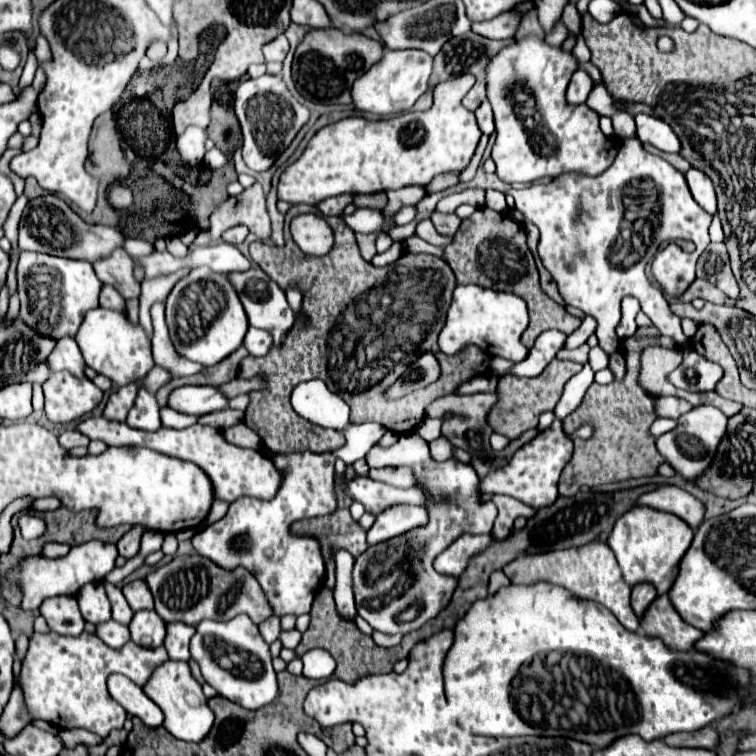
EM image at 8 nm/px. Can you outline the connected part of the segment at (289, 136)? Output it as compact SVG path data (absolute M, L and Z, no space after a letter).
M270 74L256 80L254 78L242 80L234 96L234 110L240 120L244 136L240 150L246 166L254 172L270 170L276 158L292 144L296 134L310 120L310 110L290 94L282 76L270 76Z

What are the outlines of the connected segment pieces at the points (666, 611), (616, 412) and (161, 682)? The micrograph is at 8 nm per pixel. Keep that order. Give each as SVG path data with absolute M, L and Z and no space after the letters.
M658 596L650 604L648 612L640 620L640 626L646 634L662 638L672 650L694 650L694 644L704 636L704 632L698 632L698 628L686 624L678 616L668 596Z
M630 336L620 342L620 352L626 358L626 376L618 382L600 386L592 384L576 412L572 412L564 422L562 428L566 434L572 434L580 424L590 422L594 424L594 438L588 442L582 442L578 438L572 440L574 444L574 456L570 464L564 468L560 478L560 496L574 496L580 492L580 486L600 486L608 482L622 482L630 478L642 478L642 476L656 476L662 460L660 454L654 454L654 436L650 436L650 426L658 418L654 412L654 396L650 396L638 382L640 372L640 356L646 348L658 346L658 348L678 348L674 340L668 336L656 336L656 338L636 338Z
M168 660L160 668L156 668L150 682L144 686L144 692L152 702L160 706L160 710L166 716L164 728L178 740L200 744L214 726L214 712L208 708L208 698L204 696L202 686L194 680L190 666L186 662Z

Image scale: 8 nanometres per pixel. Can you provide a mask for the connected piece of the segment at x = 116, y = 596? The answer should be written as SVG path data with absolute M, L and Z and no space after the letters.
M104 582L104 586L106 586L108 598L110 598L110 604L112 604L112 618L114 618L116 622L128 626L130 620L132 620L132 616L134 616L134 612L130 610L130 606L128 606L122 590L120 590L118 586L108 584L108 582Z

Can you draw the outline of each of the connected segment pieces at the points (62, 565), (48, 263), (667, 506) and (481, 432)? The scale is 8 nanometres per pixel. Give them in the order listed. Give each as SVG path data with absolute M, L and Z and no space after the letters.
M92 540L92 542L80 544L76 548L70 548L70 552L64 558L56 558L56 560L48 560L42 556L26 558L26 560L22 560L22 564L18 568L14 568L10 572L10 580L18 582L24 592L22 608L38 610L42 600L46 600L50 596L60 596L60 594L76 596L84 584L102 582L104 576L114 568L116 556L118 556L118 552L116 552L114 544L102 544L98 540Z
M20 252L18 262L18 296L20 318L34 330L50 338L74 336L88 310L98 308L98 294L102 282L96 278L94 268L86 260L58 258L38 252Z
M660 486L638 498L636 506L650 506L660 512L670 512L680 516L692 530L696 530L704 518L704 506L688 492L676 486Z
M470 394L470 396L442 396L434 400L428 408L426 414L428 418L438 418L442 420L442 436L452 442L454 448L462 448L472 456L472 466L478 472L478 476L486 476L490 470L498 468L496 454L490 448L490 424L488 424L488 412L490 412L490 402L494 402L494 394Z

